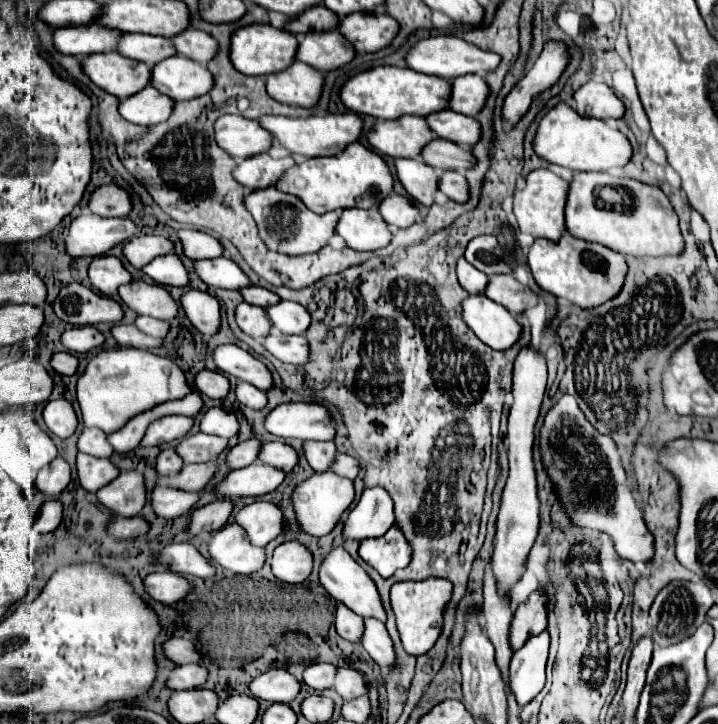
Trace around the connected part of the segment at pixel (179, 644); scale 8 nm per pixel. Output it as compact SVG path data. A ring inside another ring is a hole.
M171 638L163 644L165 656L171 658L175 664L191 664L201 662L201 654L195 650L195 644L187 638Z

